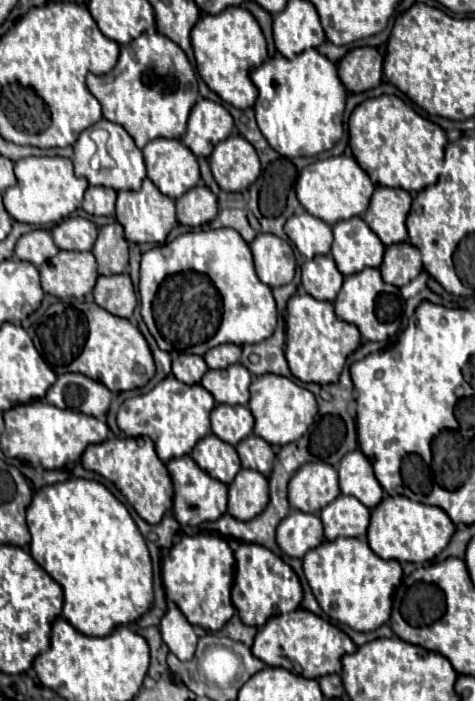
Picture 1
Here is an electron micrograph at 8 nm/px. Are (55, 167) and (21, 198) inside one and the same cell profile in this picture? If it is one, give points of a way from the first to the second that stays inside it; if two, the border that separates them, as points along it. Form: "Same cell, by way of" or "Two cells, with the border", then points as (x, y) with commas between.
Same cell, by way of (43, 189)

